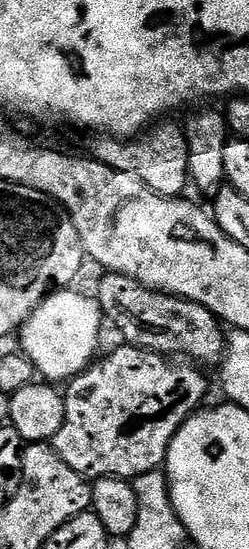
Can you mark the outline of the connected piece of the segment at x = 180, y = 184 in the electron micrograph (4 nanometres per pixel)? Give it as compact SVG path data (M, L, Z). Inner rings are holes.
M157 125L155 128L141 133L131 140L121 140L111 136L101 137L99 139L101 142L97 144L96 151L94 151L94 157L96 161L106 164L118 172L126 172L130 176L142 180L142 184L146 184L146 188L158 192L164 198L178 198L185 193L183 190L189 189L190 186L188 176L188 141L184 139L184 130L181 127L159 126Z

